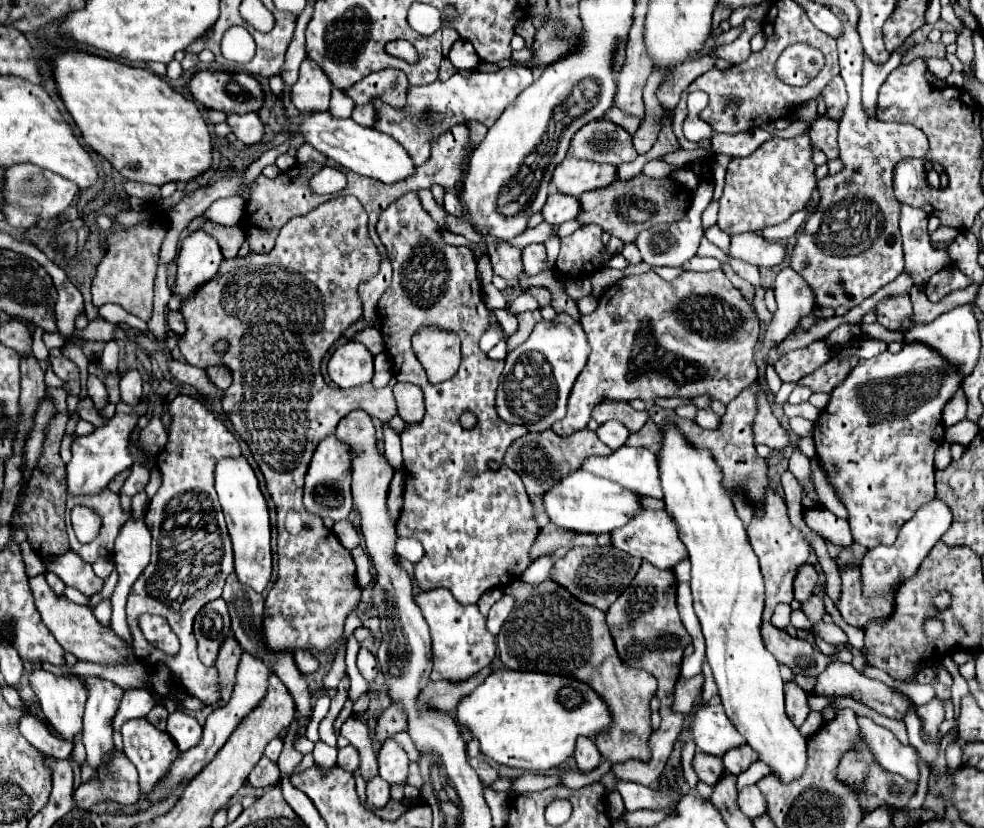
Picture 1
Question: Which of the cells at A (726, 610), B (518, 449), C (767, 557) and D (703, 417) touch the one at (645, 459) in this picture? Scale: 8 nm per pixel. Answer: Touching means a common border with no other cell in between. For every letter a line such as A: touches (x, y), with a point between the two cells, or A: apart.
A: touches (659, 475)
B: touches (595, 455)
C: apart
D: apart

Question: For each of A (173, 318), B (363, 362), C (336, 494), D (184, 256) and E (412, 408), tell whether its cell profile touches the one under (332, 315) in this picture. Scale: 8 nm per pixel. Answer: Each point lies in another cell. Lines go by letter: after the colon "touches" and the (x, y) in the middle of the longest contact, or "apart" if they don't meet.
A: touches (184, 323)
B: touches (352, 387)
C: touches (304, 479)
D: touches (202, 286)
E: touches (395, 401)

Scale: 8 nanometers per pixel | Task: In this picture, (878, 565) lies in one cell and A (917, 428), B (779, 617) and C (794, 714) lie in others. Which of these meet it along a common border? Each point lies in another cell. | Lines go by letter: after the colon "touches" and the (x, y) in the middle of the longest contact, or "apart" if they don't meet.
A: touches (901, 527)
B: apart
C: apart

